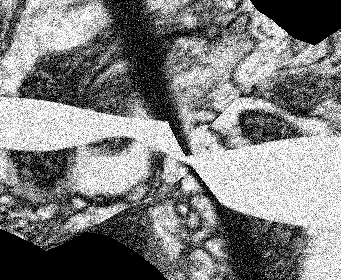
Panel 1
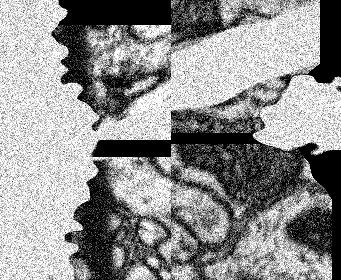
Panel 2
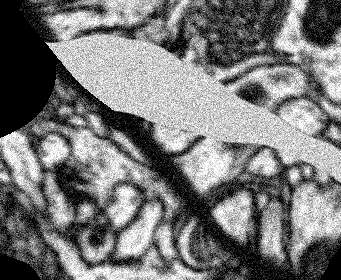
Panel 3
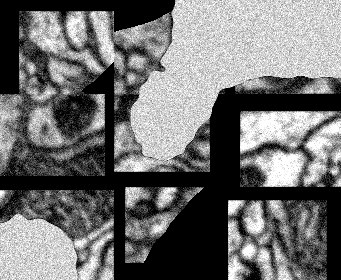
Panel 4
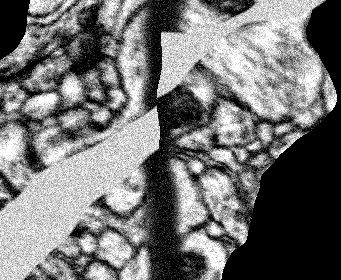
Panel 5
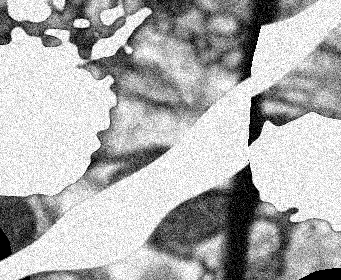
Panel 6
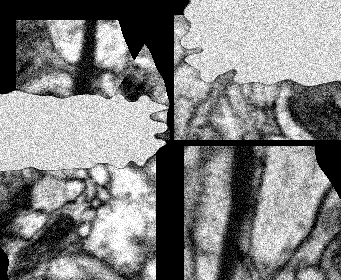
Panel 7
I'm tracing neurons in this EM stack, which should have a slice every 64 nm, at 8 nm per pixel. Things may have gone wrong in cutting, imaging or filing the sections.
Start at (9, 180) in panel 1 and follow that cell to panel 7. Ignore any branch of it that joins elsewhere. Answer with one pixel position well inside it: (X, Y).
(309, 279)

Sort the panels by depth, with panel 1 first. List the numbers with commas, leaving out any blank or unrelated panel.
1, 2, 3, 4, 5, 6, 7

